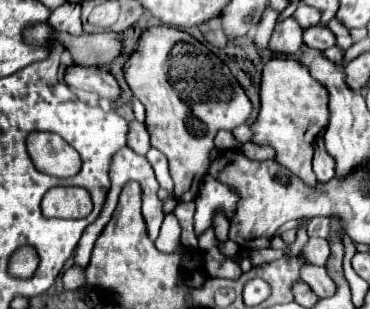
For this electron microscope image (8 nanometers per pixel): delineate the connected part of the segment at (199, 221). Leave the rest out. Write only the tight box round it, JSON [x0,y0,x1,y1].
[194,173,239,237]

